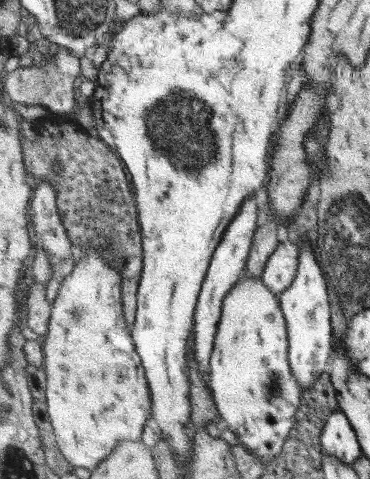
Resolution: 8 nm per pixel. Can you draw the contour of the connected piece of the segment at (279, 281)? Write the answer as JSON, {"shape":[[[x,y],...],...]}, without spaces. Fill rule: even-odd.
{"shape":[[[282,239],[278,249],[269,257],[261,276],[268,289],[279,296],[292,287],[299,272],[300,256],[300,246]]]}

